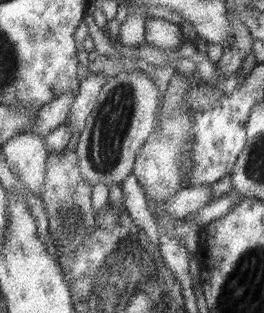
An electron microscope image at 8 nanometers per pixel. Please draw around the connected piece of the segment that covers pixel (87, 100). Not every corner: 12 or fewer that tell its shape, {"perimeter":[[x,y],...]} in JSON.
{"perimeter":[[89,74],[67,119],[74,133],[86,129],[104,85],[105,74]]}

